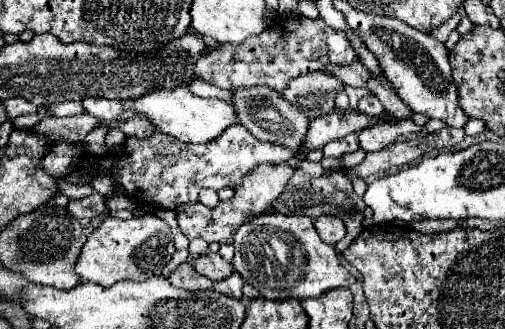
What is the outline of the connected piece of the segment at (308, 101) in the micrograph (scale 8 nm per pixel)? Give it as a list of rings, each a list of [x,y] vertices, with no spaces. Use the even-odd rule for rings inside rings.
[[[326,72],[304,74],[290,82],[282,96],[294,104],[306,118],[320,118],[334,110],[334,98],[344,90],[344,84]]]

